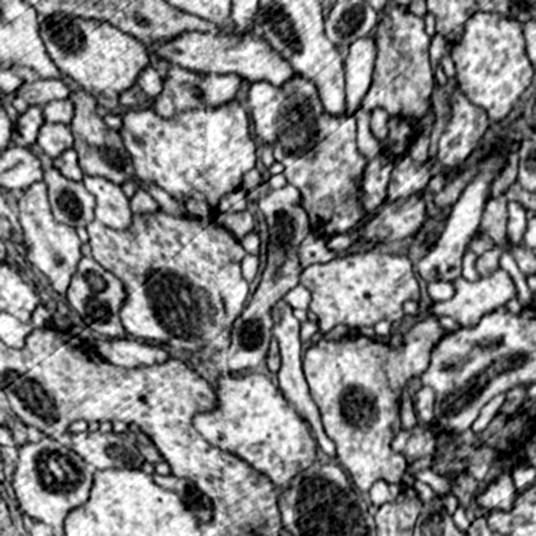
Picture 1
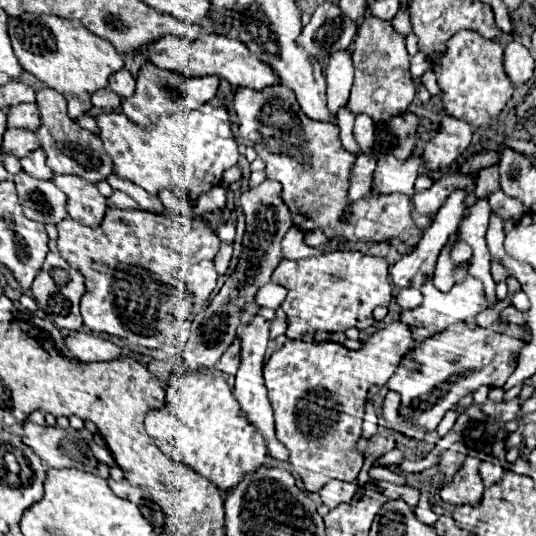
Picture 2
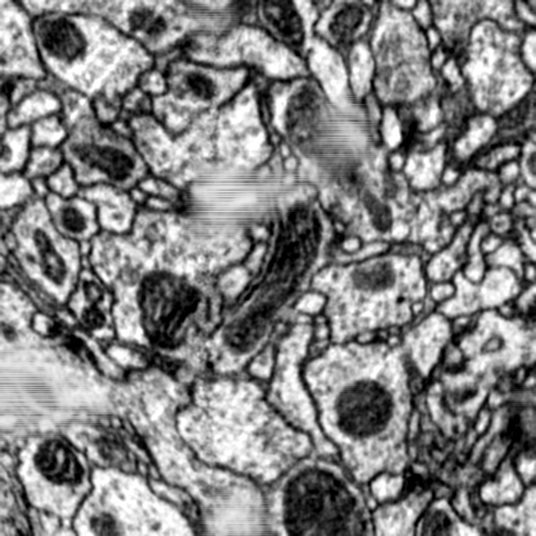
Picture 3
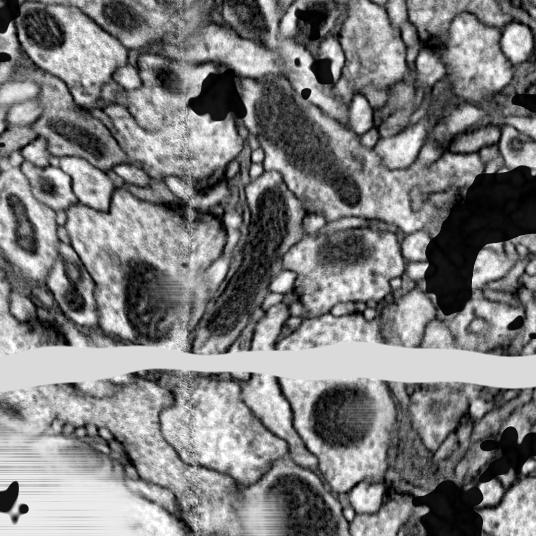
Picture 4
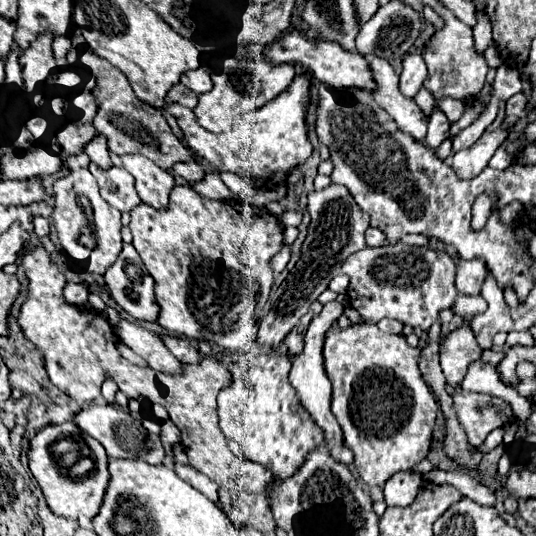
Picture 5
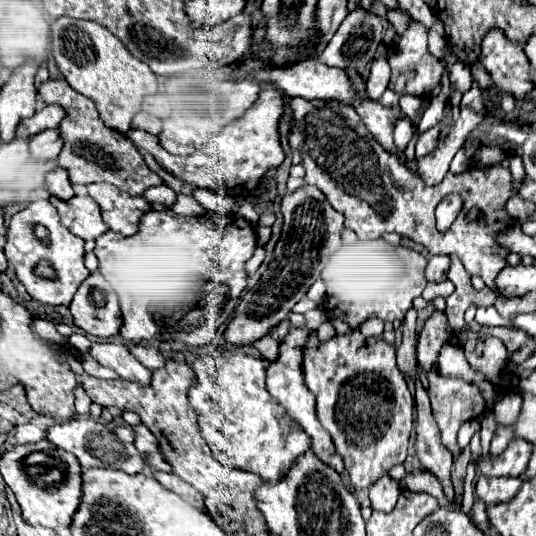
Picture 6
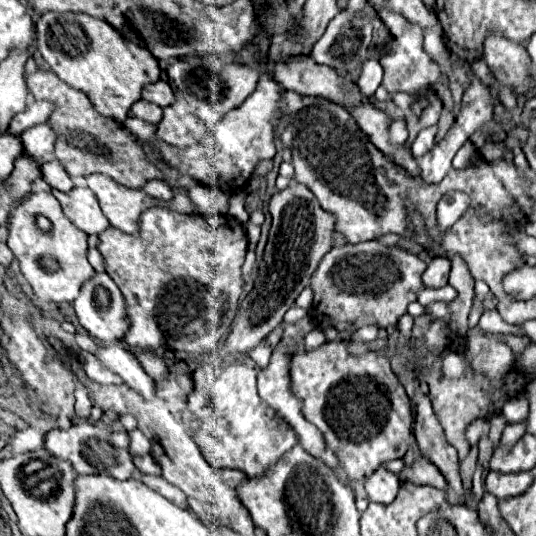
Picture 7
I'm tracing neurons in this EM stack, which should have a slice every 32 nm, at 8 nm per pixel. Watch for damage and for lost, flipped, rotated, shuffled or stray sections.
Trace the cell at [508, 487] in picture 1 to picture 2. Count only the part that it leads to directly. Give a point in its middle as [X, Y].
[467, 487]

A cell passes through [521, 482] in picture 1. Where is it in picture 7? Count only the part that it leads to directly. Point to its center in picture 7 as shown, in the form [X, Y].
[527, 453]

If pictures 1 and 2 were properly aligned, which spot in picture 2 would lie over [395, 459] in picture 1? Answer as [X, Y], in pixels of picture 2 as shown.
[351, 460]

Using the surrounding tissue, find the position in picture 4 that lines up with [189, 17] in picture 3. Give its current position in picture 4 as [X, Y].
[157, 13]

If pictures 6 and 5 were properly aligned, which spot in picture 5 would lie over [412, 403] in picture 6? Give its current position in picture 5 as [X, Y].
[436, 407]

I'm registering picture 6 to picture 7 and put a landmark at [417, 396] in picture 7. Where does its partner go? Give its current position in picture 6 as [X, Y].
[418, 394]

